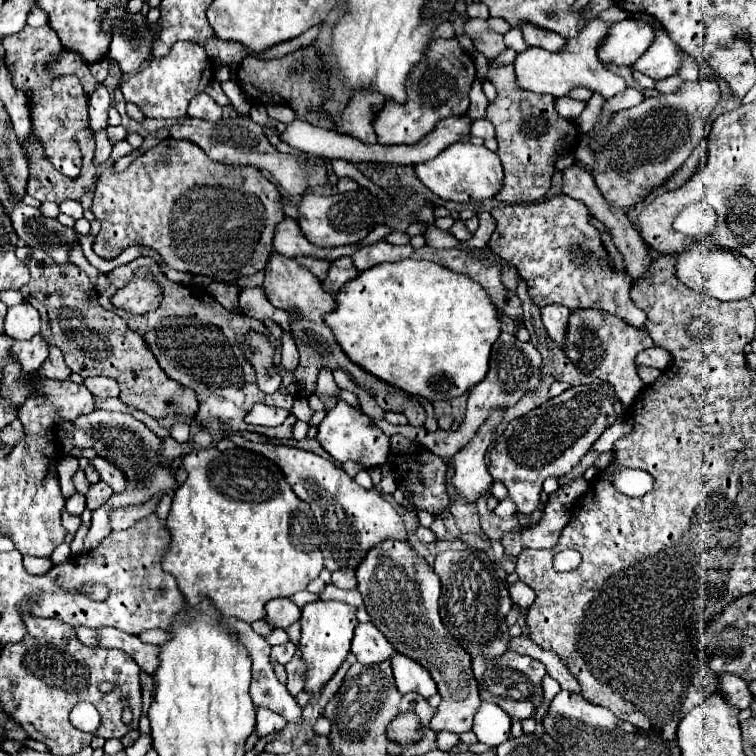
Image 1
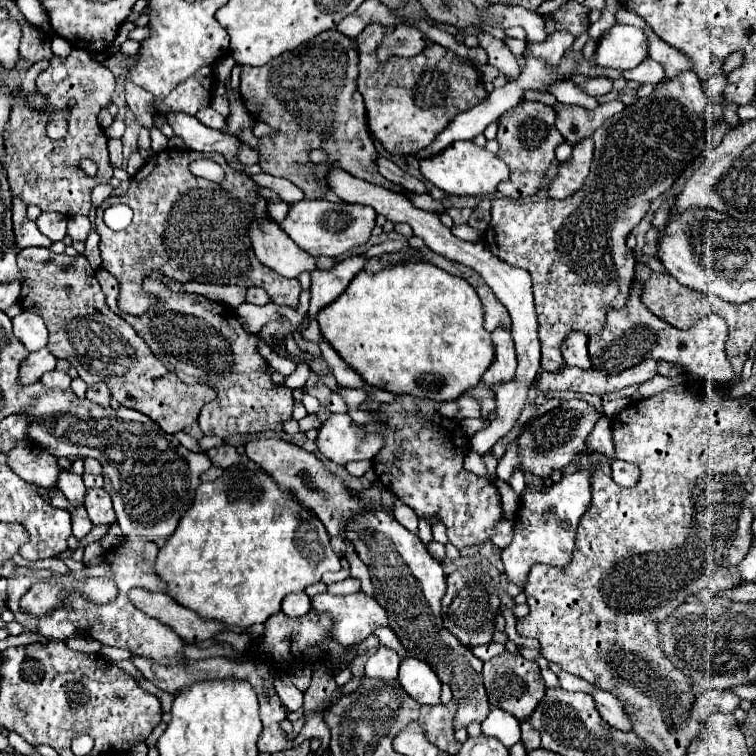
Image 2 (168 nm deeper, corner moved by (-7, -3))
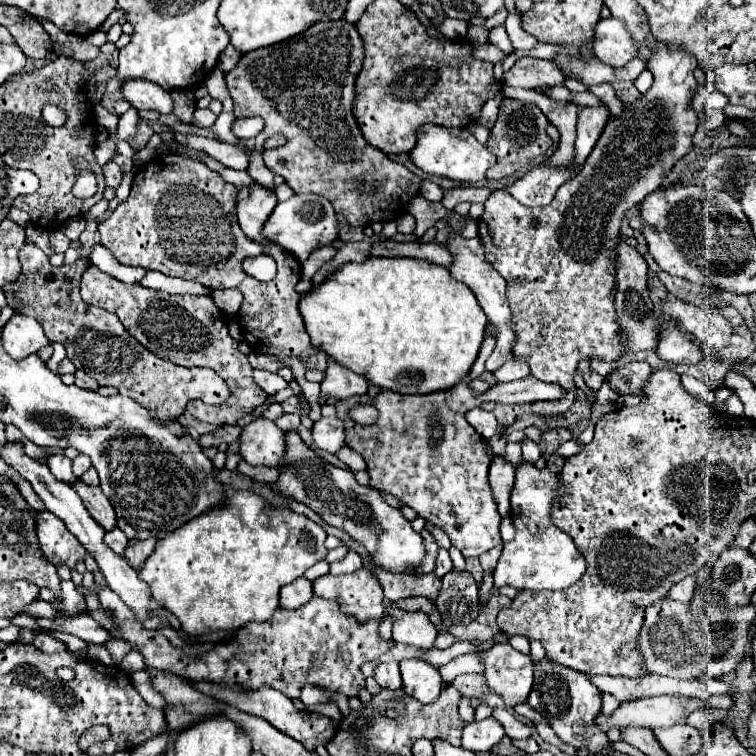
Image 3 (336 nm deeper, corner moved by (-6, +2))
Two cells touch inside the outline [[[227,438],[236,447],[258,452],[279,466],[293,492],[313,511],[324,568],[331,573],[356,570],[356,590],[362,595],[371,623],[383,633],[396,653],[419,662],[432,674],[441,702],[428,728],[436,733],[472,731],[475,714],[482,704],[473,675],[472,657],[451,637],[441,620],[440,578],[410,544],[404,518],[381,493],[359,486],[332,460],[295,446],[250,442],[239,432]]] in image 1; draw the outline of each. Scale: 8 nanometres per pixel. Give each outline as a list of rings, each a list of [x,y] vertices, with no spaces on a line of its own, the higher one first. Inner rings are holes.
[[[239,432],[227,437],[236,447],[243,447],[262,454],[279,466],[293,492],[310,506],[318,524],[320,549],[324,568],[329,572],[357,570],[371,549],[386,540],[410,543],[403,519],[395,508],[374,488],[365,489],[340,468],[338,463],[295,448],[271,443],[254,443],[244,439]]]
[[[386,540],[371,549],[356,570],[357,587],[371,623],[383,633],[398,654],[411,658],[432,674],[441,702],[428,728],[433,732],[472,731],[480,704],[472,657],[451,637],[441,620],[439,600],[442,586],[432,565],[419,556],[410,543]]]

